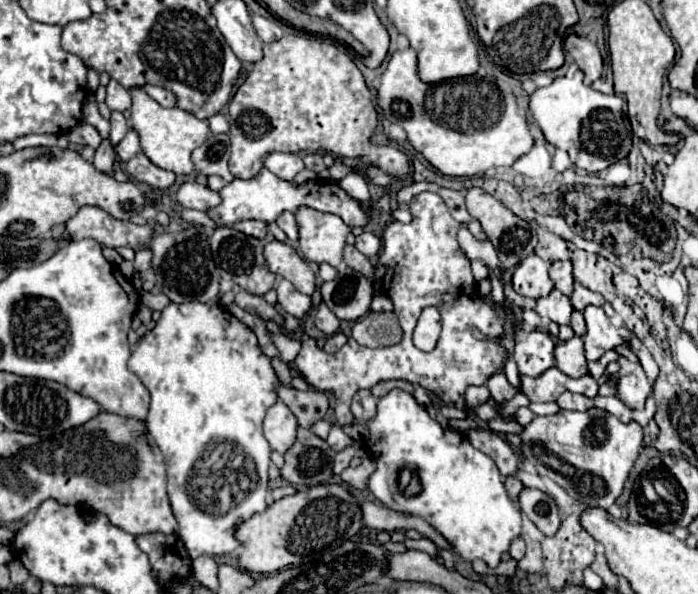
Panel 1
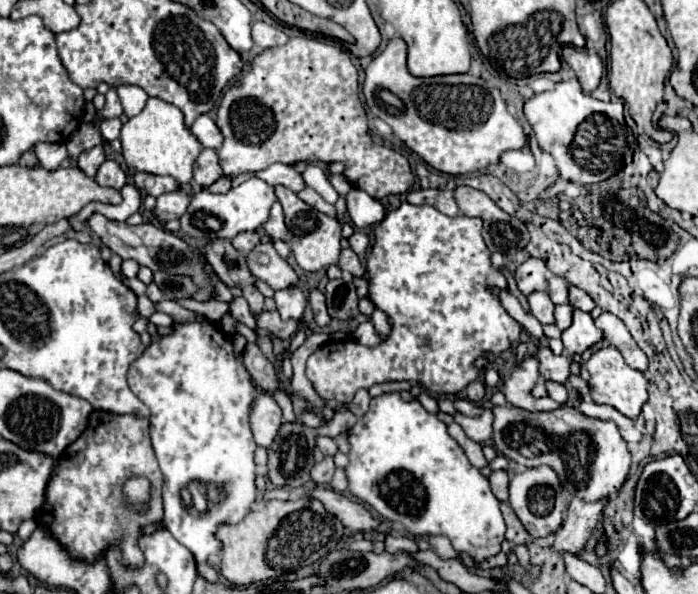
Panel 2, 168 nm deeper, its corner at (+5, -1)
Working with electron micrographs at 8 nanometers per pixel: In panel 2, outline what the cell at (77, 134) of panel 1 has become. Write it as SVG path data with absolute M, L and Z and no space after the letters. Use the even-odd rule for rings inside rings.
M98 144L98 146L94 146L94 148L90 148L90 150L84 150L80 156L78 156L78 168L84 172L84 174L88 174L90 178L94 178L94 174L96 174L96 170L98 170L98 166L104 162L104 146L102 144Z

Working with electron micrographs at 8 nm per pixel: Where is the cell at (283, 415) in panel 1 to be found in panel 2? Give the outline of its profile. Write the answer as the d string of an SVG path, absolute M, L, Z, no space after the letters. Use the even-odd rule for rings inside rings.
M258 394L250 414L250 426L258 446L270 448L282 426L282 410L268 394Z

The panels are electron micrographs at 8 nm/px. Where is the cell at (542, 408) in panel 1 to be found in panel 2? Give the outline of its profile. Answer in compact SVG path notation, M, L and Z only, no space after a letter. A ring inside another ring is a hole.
M528 356L522 364L518 364L512 370L510 378L504 382L504 396L506 396L506 400L512 406L518 406L518 408L528 410L528 412L550 412L550 410L556 410L558 406L562 406L562 404L558 404L554 400L538 400L538 398L533 397L531 390L534 388L534 384L536 384L536 380L538 380L538 358L536 356Z

